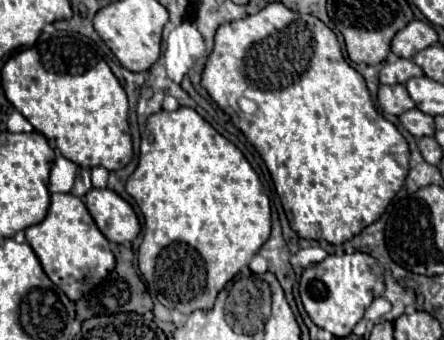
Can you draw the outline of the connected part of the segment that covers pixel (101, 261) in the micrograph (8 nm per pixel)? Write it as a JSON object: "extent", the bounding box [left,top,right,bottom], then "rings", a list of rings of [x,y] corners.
{"extent":[26,194,114,300],"rings":[[[52,194],[46,218],[26,228],[26,242],[36,252],[46,276],[70,298],[78,300],[94,288],[114,268],[114,256],[108,240],[96,228],[92,216],[80,198],[72,194]]]}

